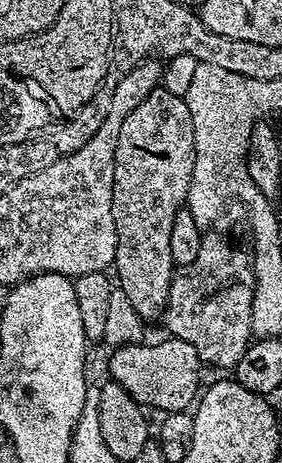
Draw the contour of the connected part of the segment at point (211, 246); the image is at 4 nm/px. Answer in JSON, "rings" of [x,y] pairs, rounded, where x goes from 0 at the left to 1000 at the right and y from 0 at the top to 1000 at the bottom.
{"rings":[[[762,501],[716,510],[691,564],[617,596],[578,698],[617,730],[691,749],[716,786],[819,797],[897,724],[897,575],[883,546]]]}

